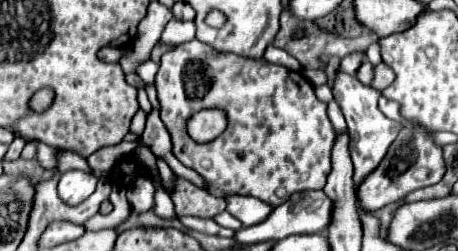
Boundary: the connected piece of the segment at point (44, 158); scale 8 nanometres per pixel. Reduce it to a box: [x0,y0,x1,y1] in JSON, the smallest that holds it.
[36,141,60,170]

